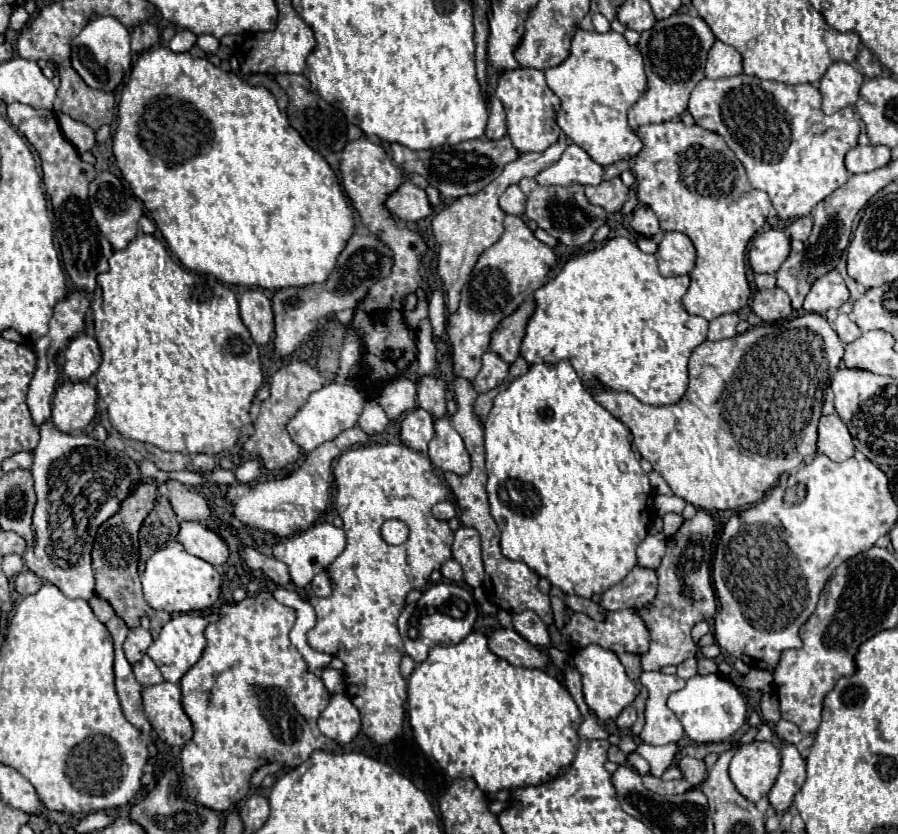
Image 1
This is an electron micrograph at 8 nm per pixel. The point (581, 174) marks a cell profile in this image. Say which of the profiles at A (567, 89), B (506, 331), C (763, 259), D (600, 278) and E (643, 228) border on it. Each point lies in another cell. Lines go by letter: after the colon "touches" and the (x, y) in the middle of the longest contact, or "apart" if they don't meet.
A: touches (588, 154)
B: apart
C: apart
D: apart
E: apart

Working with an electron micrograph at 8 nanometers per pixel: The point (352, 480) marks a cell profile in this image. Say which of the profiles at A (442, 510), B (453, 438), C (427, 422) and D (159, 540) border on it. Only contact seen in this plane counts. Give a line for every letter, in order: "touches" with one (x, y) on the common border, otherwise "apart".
A: touches (435, 504)
B: touches (430, 460)
C: touches (412, 448)
D: apart

